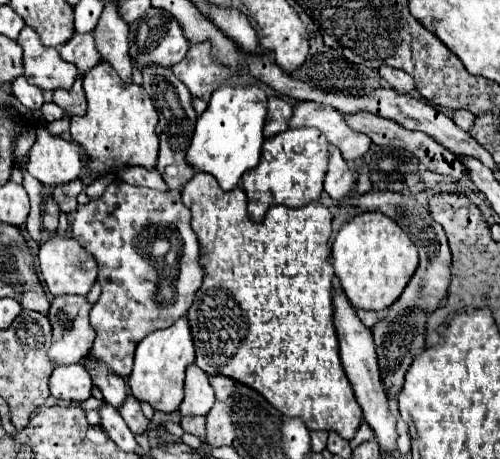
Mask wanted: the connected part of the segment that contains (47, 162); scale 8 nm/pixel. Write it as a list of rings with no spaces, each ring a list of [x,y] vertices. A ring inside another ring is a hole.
[[[46,128],[36,132],[36,142],[30,148],[30,162],[26,170],[42,184],[56,186],[80,176],[86,166],[82,148],[72,140],[50,136]]]

